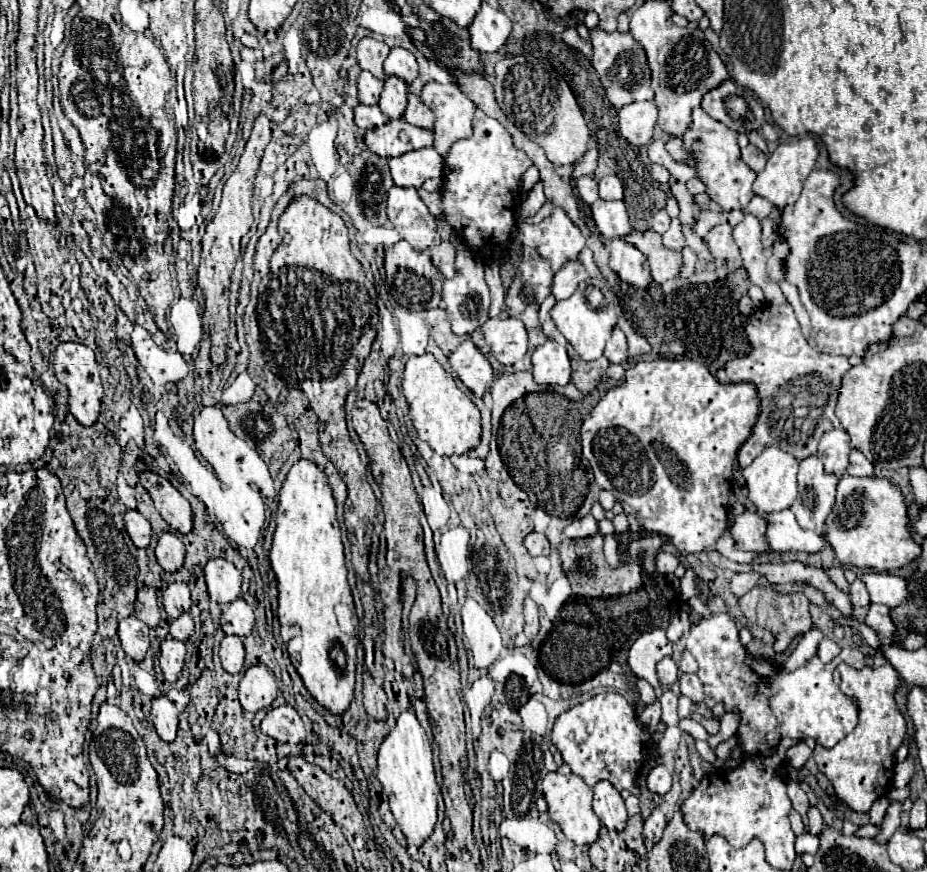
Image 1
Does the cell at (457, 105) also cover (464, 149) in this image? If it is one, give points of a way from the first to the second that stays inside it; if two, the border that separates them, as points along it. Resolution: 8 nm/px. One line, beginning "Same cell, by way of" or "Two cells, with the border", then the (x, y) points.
Two cells, with the border (444, 157), (448, 156), (449, 150), (455, 142), (469, 139), (473, 135), (472, 121), (476, 109)

